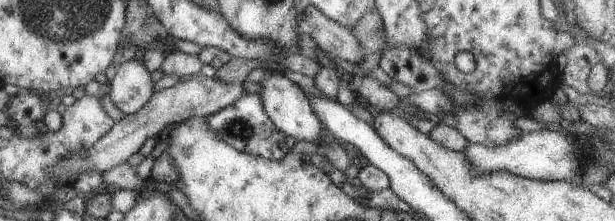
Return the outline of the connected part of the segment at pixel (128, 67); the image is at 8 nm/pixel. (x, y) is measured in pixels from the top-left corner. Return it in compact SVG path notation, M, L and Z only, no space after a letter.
M130 53L125 54L121 65L110 82L109 98L124 115L137 112L153 92L150 72L145 70L142 60L132 60Z

